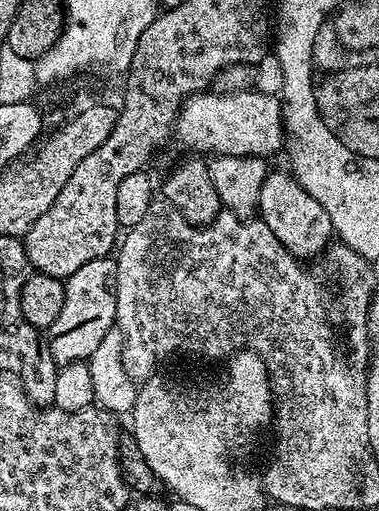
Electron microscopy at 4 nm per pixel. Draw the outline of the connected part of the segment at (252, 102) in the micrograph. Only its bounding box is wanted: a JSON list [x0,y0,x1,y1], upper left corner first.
[173,89,284,157]

